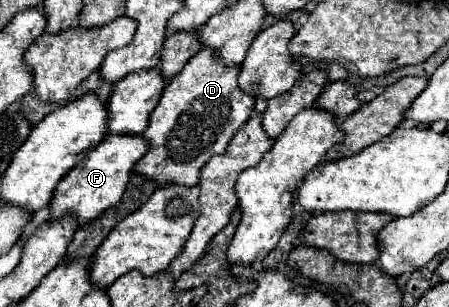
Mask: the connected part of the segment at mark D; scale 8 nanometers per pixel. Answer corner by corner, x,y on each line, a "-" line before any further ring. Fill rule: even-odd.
203,48
195,58
191,58
185,68
171,78
167,84
159,106
153,110
151,120
143,136
151,142
151,150
135,164
135,172
143,174
149,180
161,182
161,184
183,184
183,186
195,186
201,176
201,168
217,154
223,154
229,140
235,136
235,132
247,122
247,118
255,110
255,96
247,94
237,84
239,66
227,66
213,48

